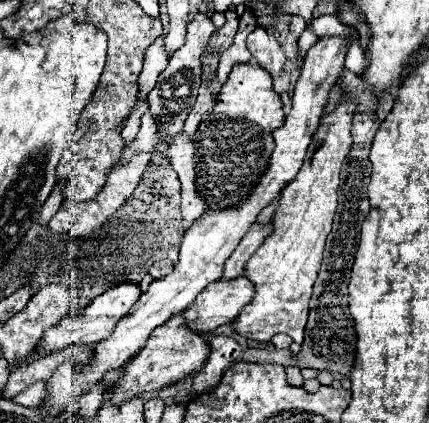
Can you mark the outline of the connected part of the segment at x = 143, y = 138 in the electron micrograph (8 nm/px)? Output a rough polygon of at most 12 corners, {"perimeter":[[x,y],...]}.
{"perimeter":[[149,112],[141,118],[141,128],[133,142],[123,148],[127,162],[137,152],[151,152],[157,144],[157,124]]}

